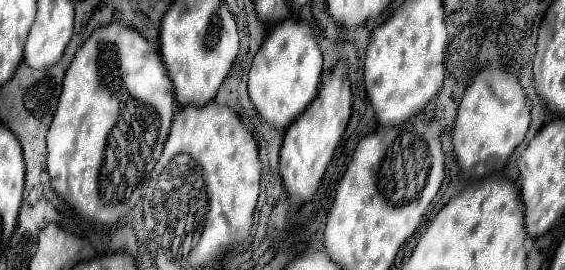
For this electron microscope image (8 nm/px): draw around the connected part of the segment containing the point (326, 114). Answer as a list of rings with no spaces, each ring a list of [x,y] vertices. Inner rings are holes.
[[[340,60],[330,72],[330,76],[322,80],[320,92],[316,100],[312,100],[312,104],[308,106],[308,112],[304,112],[304,116],[298,116],[284,134],[280,150],[280,174],[292,206],[300,206],[316,194],[320,180],[326,172],[326,166],[330,164],[332,154],[346,130],[350,112],[352,112],[352,90],[348,82],[348,66],[344,60]]]

